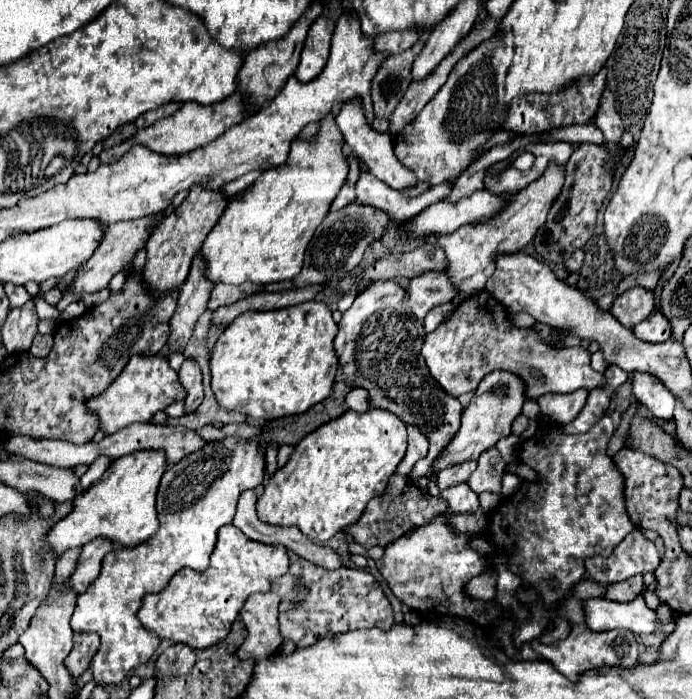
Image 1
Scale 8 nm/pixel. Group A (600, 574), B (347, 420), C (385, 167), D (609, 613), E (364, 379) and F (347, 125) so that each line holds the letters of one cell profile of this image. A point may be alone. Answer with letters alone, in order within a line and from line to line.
A
B
C F
D
E

